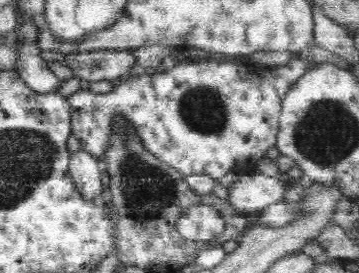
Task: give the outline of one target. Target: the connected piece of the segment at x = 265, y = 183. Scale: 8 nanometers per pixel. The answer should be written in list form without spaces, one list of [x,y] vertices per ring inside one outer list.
[[[258,173],[240,175],[228,188],[228,202],[238,214],[260,212],[268,206],[280,202],[288,189],[276,176],[271,177]]]

